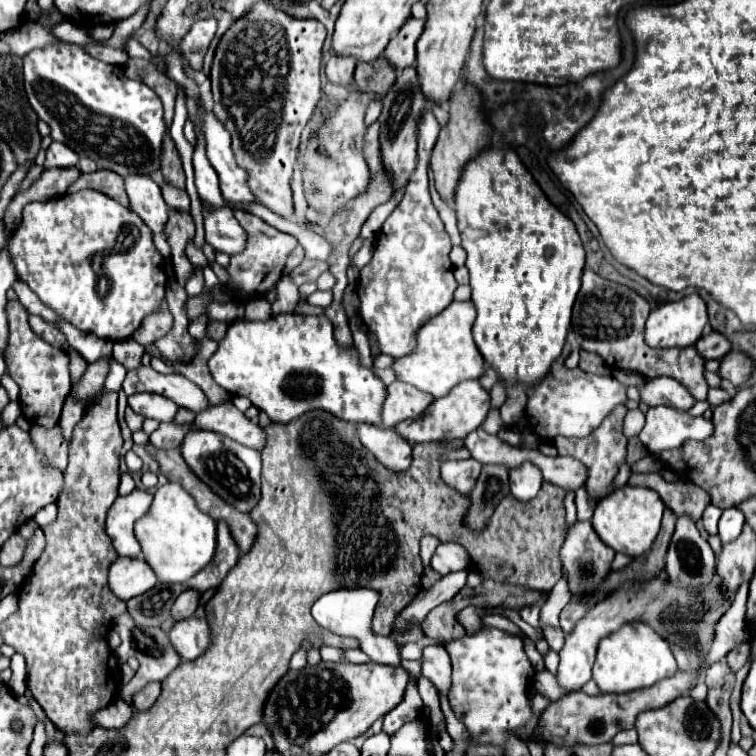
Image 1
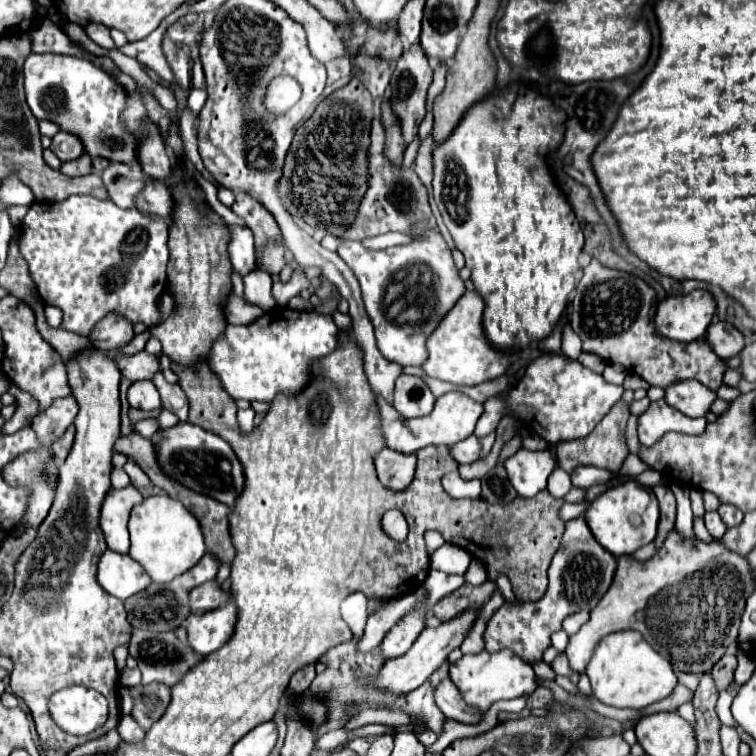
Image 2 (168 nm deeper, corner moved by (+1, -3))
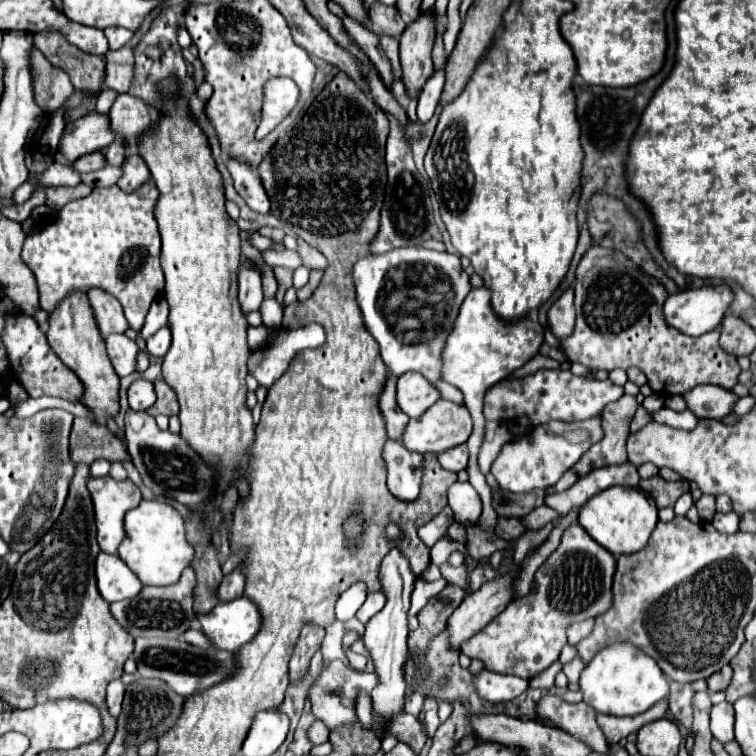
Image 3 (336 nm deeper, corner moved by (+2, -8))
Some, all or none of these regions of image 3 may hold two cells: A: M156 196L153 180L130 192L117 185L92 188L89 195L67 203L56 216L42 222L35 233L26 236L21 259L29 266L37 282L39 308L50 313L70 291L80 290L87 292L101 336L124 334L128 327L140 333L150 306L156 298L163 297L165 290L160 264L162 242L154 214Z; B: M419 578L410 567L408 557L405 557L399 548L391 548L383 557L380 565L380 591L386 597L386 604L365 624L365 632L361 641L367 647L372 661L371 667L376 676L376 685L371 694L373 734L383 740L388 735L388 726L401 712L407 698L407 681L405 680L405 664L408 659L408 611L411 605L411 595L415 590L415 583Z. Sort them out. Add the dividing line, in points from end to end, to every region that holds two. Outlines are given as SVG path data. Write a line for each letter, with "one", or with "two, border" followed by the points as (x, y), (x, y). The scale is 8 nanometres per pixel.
A: two, border (85, 291), (93, 286), (107, 290), (122, 306), (124, 317), (129, 326)
B: one

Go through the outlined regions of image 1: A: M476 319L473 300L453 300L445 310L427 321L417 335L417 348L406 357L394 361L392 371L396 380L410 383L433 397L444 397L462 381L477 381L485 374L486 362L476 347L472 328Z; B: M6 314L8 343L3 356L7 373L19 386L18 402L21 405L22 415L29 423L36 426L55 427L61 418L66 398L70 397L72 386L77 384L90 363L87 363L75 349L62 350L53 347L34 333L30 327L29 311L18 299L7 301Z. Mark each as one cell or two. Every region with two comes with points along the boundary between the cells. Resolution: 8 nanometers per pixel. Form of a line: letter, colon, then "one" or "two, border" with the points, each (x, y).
A: one
B: two, border (66, 350), (69, 361), (69, 378), (73, 384)

